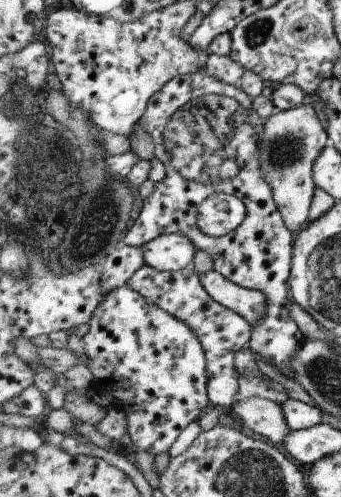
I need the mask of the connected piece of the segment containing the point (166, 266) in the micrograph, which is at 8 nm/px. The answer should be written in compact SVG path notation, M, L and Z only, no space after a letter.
M164 234L143 246L146 265L161 272L177 273L191 267L198 248L182 234Z

